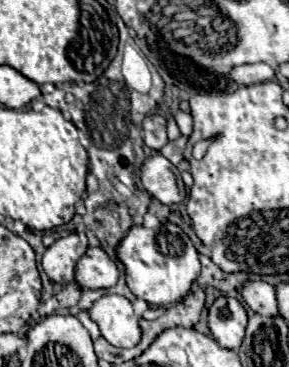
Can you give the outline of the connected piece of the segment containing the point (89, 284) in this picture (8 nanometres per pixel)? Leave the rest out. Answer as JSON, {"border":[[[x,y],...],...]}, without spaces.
{"border":[[[89,248],[75,266],[75,284],[81,290],[101,290],[117,284],[119,270],[101,248]]]}

